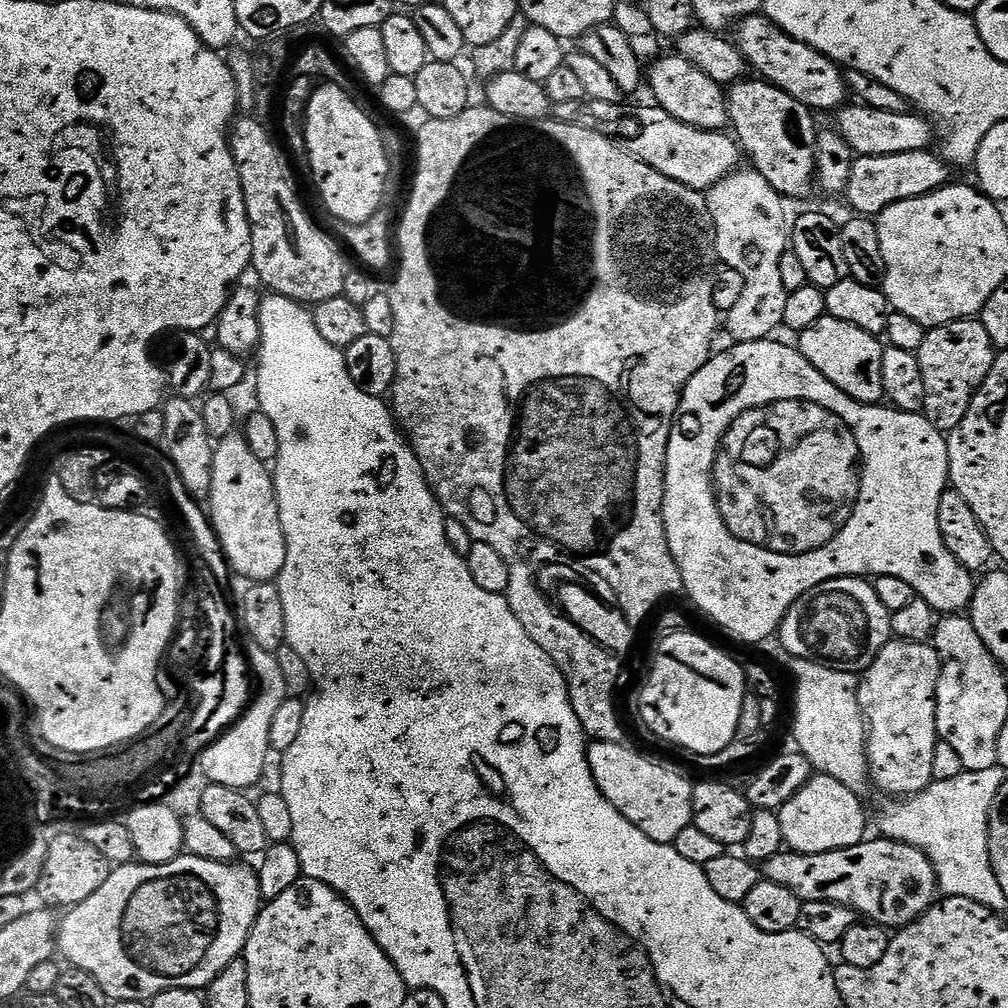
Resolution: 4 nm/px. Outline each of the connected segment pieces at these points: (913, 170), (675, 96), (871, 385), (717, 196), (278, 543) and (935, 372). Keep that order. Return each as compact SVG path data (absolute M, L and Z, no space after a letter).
M925 150L910 154L886 154L885 156L856 156L852 161L850 182L846 189L848 204L853 213L864 218L875 218L882 210L910 198L925 196L936 192L949 183L949 165L943 155Z
M678 54L661 55L651 61L646 72L647 87L652 87L655 103L666 114L678 118L678 122L686 122L686 126L701 128L707 132L722 132L729 127L728 98L725 89L714 78L706 78L702 70L690 66L686 58Z
M825 314L818 318L818 322L814 322L814 326L799 332L798 340L798 351L806 358L806 362L810 362L810 366L814 366L814 370L822 373L827 380L834 382L838 390L863 404L878 404L885 399L882 386L885 345L877 337L866 330L858 330L858 326L850 326L850 322L842 322Z
M744 167L722 178L706 192L710 218L714 218L716 227L716 255L719 263L738 270L744 279L738 306L726 313L728 332L738 344L769 339L775 333L772 331L783 325L789 294L782 286L778 270L782 254L790 248L790 220L784 217L785 197L778 195L774 186L762 178L762 174L751 167Z
M233 430L213 447L206 508L229 569L235 575L237 572L245 576L248 582L275 581L286 562L286 538L278 514L276 485L269 465L250 450L243 431Z
M969 318L955 320L953 324L944 324L941 328L927 329L918 355L922 366L922 382L926 382L923 415L939 432L952 432L958 422L966 418L966 410L970 410L974 394L982 386L986 374L990 374L992 363L998 355L997 349L979 319Z

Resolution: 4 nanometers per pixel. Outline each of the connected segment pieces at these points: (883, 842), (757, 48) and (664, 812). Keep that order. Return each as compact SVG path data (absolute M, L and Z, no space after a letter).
M865 838L854 846L826 854L781 850L774 858L763 861L762 876L786 886L786 890L794 890L802 902L840 904L871 923L899 930L914 923L937 899L936 868L922 850L897 840L879 839Z
M763 14L747 16L745 20L739 21L735 25L735 32L734 43L748 61L751 71L759 74L769 84L781 88L783 92L790 94L790 98L802 102L802 106L812 109L816 114L832 114L845 107L850 96L848 81L841 65L835 64L831 58L790 38L790 34L783 32Z
M597 740L588 744L588 765L598 790L642 834L659 844L671 844L692 823L693 781L679 776L672 768L663 768L647 760L640 752L627 748L627 743L611 744Z

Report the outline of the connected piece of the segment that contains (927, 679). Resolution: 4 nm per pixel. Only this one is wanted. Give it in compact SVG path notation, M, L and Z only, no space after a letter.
M893 638L860 681L870 780L886 795L896 796L892 798L916 796L933 781L940 666L940 655L931 643Z

